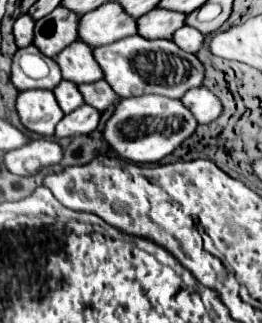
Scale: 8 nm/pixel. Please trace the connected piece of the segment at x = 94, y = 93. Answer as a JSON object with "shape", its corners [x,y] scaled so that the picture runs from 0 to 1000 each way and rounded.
{"shape":[[[389,245],[366,257],[344,257],[344,263],[305,263],[298,282],[313,288],[321,319],[366,331],[374,344],[397,344],[405,331],[420,331],[450,313],[443,294],[427,294],[427,276]]]}

